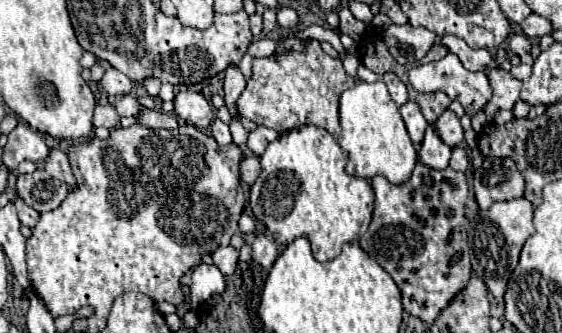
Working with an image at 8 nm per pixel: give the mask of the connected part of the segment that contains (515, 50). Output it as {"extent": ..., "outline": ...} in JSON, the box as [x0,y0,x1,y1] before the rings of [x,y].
{"extent":[508,34,530,56],"outline":[[[514,34],[508,42],[508,50],[512,54],[518,54],[518,56],[524,56],[530,52],[530,38],[524,36],[524,34]]]}

